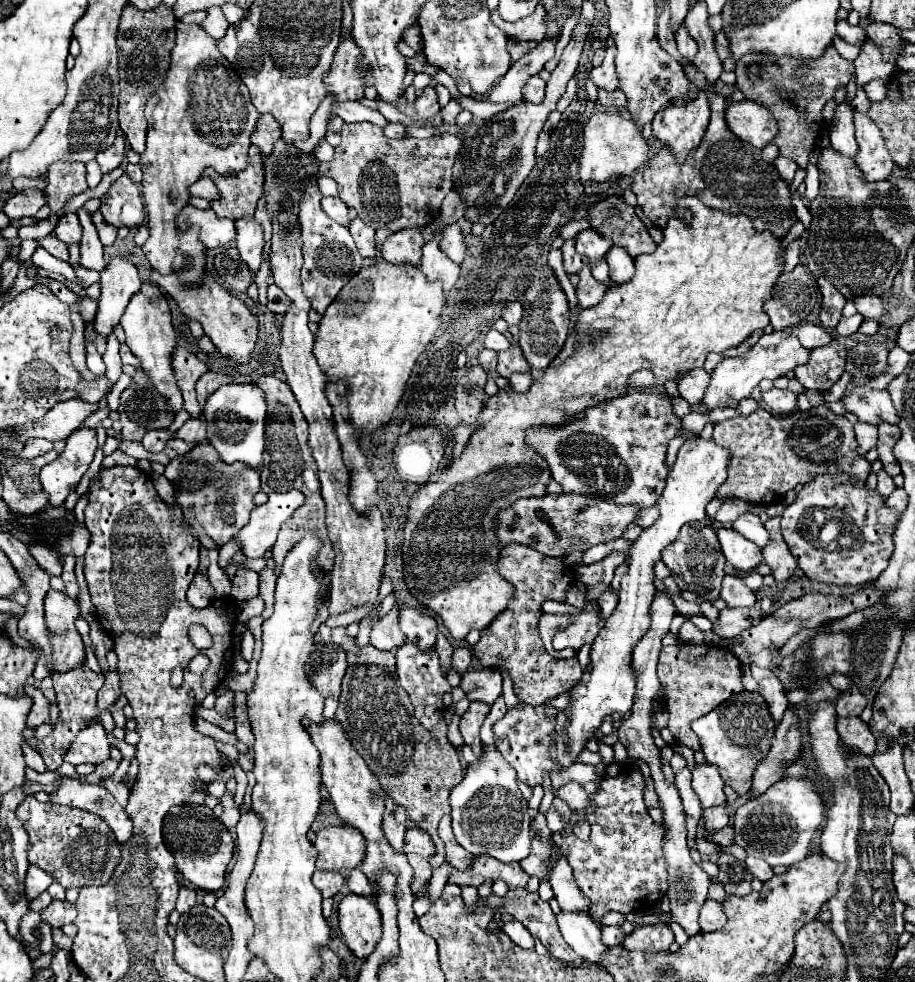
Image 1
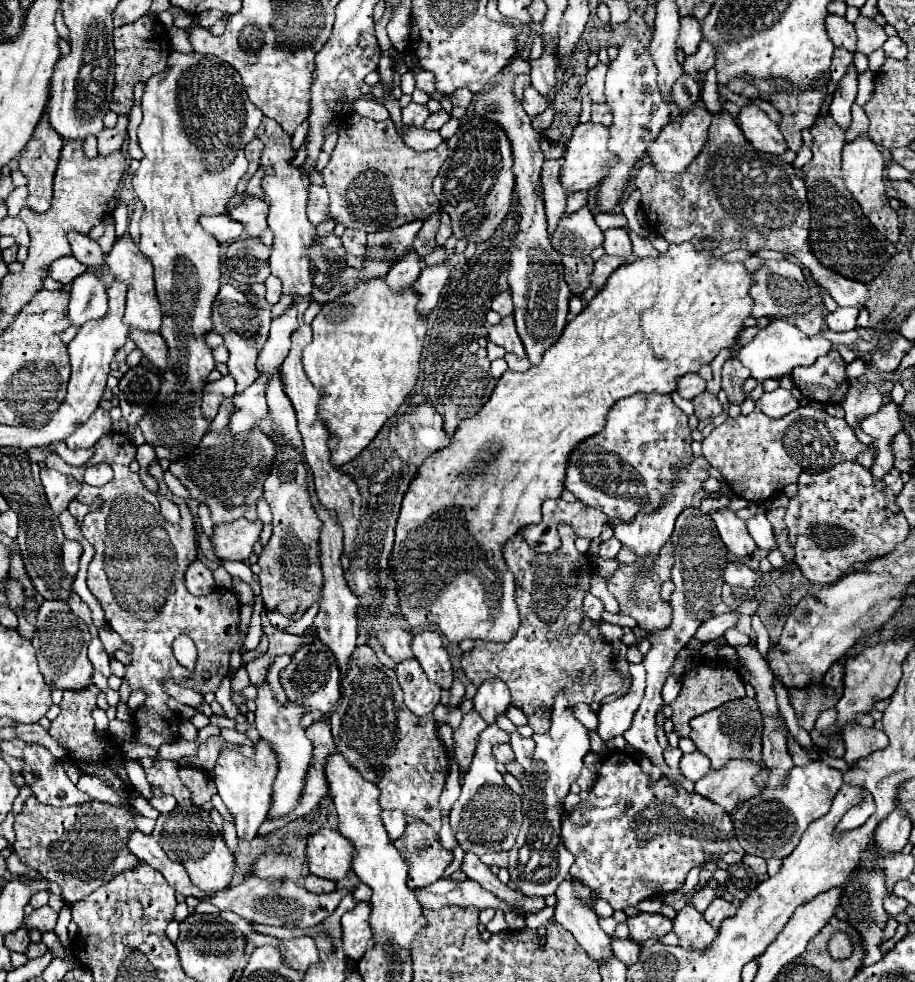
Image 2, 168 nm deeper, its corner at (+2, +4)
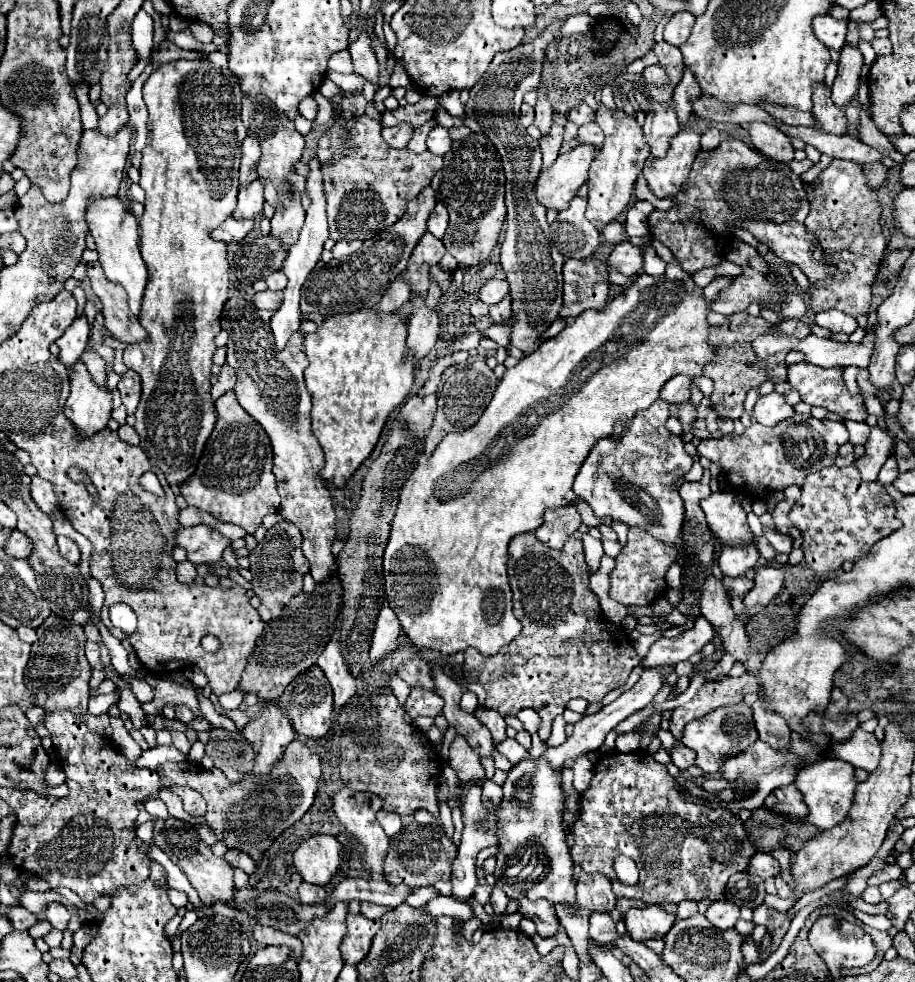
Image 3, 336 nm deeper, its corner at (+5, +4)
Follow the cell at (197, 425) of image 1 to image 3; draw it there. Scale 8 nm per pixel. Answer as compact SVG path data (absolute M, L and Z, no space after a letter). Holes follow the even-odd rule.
M224 364L222 370L220 370L220 374L218 374L216 384L212 386L212 398L218 400L224 392L232 390L234 384L236 384L236 374L234 374L234 370L232 370L228 364Z

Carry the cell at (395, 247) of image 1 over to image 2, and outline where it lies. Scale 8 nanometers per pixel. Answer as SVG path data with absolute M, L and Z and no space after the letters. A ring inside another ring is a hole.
M409 250L397 262L391 264L385 280L393 290L399 290L403 286L411 286L419 274L421 274L421 258L415 250Z

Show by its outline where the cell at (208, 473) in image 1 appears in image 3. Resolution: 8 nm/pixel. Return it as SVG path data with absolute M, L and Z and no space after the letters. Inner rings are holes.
M228 390L224 396L216 400L218 410L218 422L212 432L212 436L206 442L204 454L200 458L200 464L196 468L196 476L190 478L188 484L182 484L182 496L186 498L188 506L202 508L210 512L214 518L222 522L232 522L242 526L248 534L254 534L262 526L262 518L266 514L272 514L280 506L280 496L276 490L276 478L272 474L272 446L264 432L264 428L238 404L234 390Z

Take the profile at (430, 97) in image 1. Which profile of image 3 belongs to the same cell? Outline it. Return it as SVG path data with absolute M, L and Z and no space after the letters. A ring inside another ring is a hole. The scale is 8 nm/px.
M400 122L400 124L396 124L396 126L392 126L392 128L382 128L382 138L384 138L384 142L388 142L388 146L392 146L392 148L406 148L406 144L408 144L408 140L412 138L412 126L408 126L406 122Z

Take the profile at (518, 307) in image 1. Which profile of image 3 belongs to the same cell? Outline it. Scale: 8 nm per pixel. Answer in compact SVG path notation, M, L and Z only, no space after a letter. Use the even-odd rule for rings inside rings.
M488 280L480 292L478 292L478 298L486 304L498 304L504 296L508 296L508 282L506 280Z

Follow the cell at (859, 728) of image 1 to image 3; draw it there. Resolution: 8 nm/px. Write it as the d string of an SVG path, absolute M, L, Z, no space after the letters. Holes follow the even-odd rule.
M856 728L850 736L850 740L842 744L834 744L832 752L836 758L854 764L856 768L864 768L868 772L878 768L880 762L880 742L874 734L864 732L862 728Z

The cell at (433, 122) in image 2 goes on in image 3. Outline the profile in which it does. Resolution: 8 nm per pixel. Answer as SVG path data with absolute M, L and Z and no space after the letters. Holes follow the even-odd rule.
M426 122L424 126L420 126L420 130L414 130L412 140L408 142L408 150L412 150L412 152L424 152L426 150L426 136L428 136L428 132L432 128L434 128L432 122Z

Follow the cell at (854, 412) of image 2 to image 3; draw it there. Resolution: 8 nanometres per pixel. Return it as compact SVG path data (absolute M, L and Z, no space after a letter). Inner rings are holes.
M846 366L846 368L844 368L844 382L846 382L846 386L848 386L848 390L850 390L852 394L858 394L856 374L858 374L858 368L856 368L856 366Z

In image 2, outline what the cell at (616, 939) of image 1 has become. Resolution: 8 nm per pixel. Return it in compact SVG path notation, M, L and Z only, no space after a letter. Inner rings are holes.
M613 938L611 946L613 946L613 954L617 958L621 958L627 966L631 966L631 962L635 962L635 958L639 956L639 950L641 950L641 946L635 944L633 940L621 940L621 938Z

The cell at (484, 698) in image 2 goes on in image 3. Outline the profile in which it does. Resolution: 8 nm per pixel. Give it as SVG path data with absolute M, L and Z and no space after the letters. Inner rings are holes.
M478 708L476 710L476 718L490 730L494 746L500 744L500 742L504 742L504 738L506 738L506 732L504 732L506 730L506 722L504 722L504 718L500 714L496 714L496 710Z

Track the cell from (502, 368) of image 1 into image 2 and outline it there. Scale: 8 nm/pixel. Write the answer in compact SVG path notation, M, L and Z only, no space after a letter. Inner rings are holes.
M507 316L497 326L493 326L491 332L489 332L489 340L493 344L499 344L501 348L505 348L509 354L515 354L517 358L523 358L525 356L521 338L517 336L517 330L515 330L513 316Z

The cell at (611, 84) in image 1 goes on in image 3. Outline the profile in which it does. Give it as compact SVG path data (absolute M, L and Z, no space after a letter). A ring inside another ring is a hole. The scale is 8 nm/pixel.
M580 104L578 108L570 110L568 120L574 122L576 126L582 126L582 124L590 124L590 122L594 122L594 116L596 116L596 114L590 110L588 104Z

